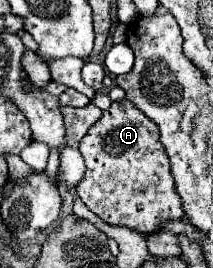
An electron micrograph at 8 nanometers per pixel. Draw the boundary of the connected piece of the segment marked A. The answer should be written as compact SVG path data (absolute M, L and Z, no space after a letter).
M112 102L112 106L102 114L102 118L88 130L88 134L80 142L80 154L86 160L86 174L78 184L76 192L82 198L82 202L104 222L114 226L126 226L148 236L160 230L166 222L182 218L182 198L176 192L170 174L170 160L160 142L158 126L152 124L152 120L144 112L138 112L138 108L132 102Z

